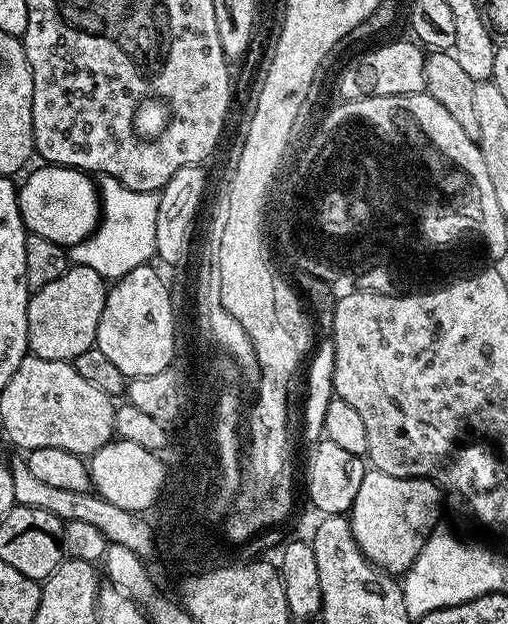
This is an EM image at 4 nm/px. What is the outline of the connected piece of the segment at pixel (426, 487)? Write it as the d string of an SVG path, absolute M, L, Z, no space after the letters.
M374 468L368 469L365 480L361 480L361 489L357 500L353 500L349 511L351 531L361 548L361 552L375 566L380 566L392 576L402 575L417 560L421 548L427 542L432 530L436 529L441 510L441 495L438 486L428 478L402 478L389 476Z

